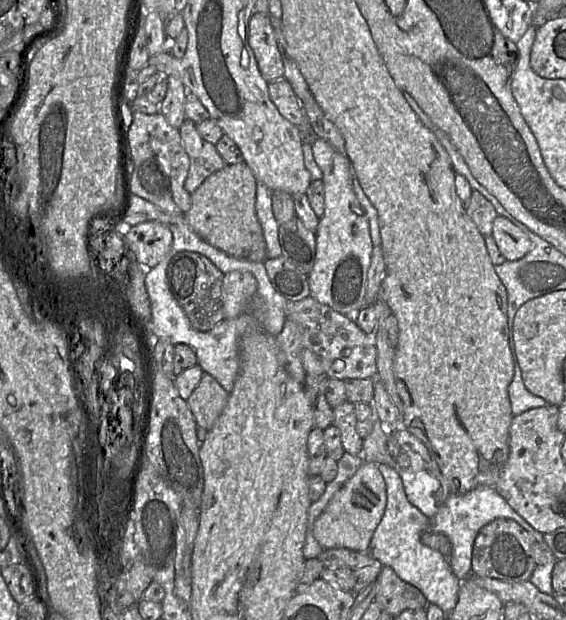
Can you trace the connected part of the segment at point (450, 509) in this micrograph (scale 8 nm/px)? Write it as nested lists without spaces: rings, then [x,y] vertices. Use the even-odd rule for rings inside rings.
[[[479,486],[465,494],[450,494],[436,515],[430,519],[430,529],[449,539],[452,545],[449,564],[454,575],[462,581],[471,575],[473,544],[480,529],[497,518],[512,519],[521,525],[521,519],[517,515],[522,517],[495,487]]]

